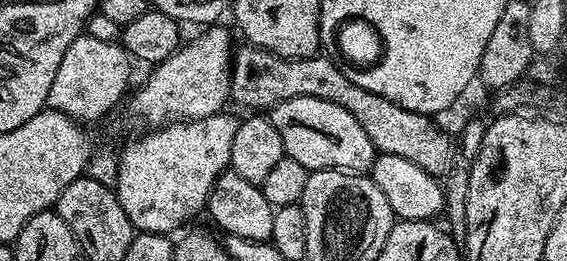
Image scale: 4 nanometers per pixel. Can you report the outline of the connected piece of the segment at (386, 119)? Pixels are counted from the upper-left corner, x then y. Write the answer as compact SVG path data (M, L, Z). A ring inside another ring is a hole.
M244 44L242 48L240 53L238 50L234 54L231 62L230 100L244 105L247 111L267 111L272 105L298 97L325 99L329 103L337 103L337 107L345 107L345 111L361 123L365 135L369 135L379 153L401 155L401 159L417 163L417 167L426 173L443 175L452 168L452 138L450 141L431 122L434 120L428 114L405 111L405 107L397 107L397 103L381 95L373 95L373 91L365 91L365 87L357 87L357 83L353 83L353 79L345 79L343 72L325 55L279 57L253 45Z

